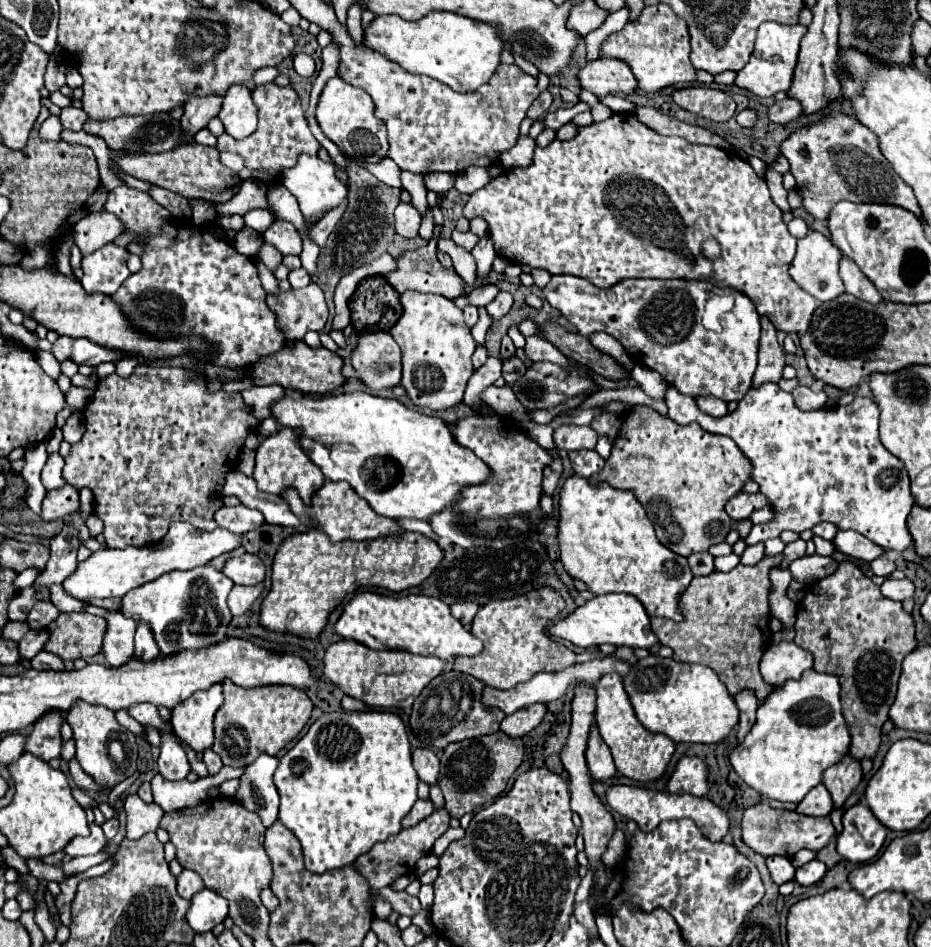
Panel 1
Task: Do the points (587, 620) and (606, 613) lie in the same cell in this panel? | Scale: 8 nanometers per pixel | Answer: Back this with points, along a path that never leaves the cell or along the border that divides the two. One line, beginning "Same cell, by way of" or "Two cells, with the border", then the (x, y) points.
Same cell, by way of (596, 616)

